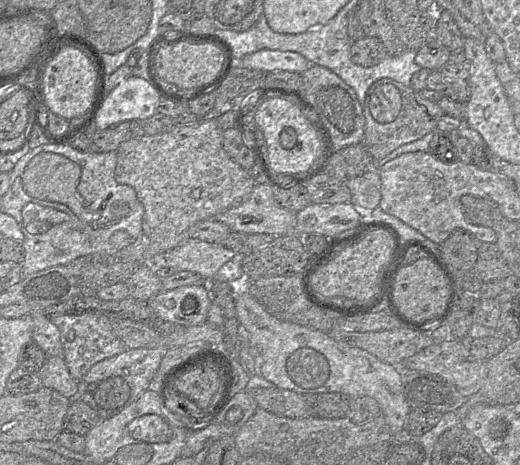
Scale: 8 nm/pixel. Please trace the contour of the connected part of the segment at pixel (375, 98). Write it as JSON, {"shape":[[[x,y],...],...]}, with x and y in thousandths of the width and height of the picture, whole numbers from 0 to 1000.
{"shape":[[[750,168],[729,170],[712,185],[698,222],[698,239],[702,252],[698,310],[725,346],[765,316],[838,282],[842,260],[856,245],[842,222],[815,211],[808,196]]]}

